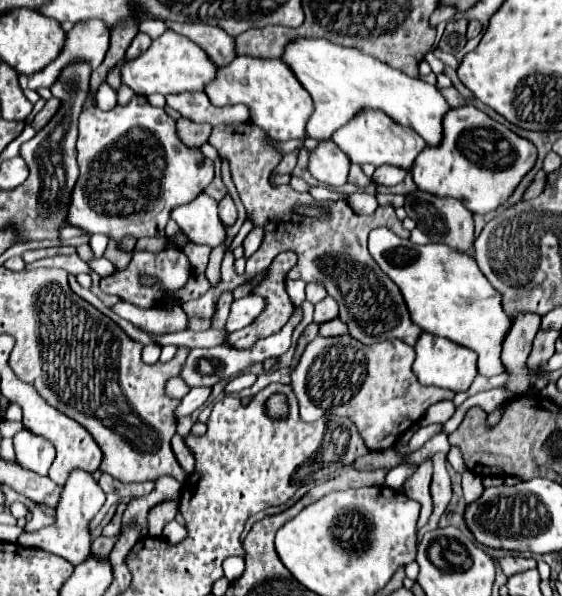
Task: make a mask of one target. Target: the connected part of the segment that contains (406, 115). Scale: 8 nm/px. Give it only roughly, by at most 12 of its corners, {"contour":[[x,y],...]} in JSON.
{"contour":[[327,39],[283,59],[315,103],[307,138],[361,107],[441,145],[435,85]]}

